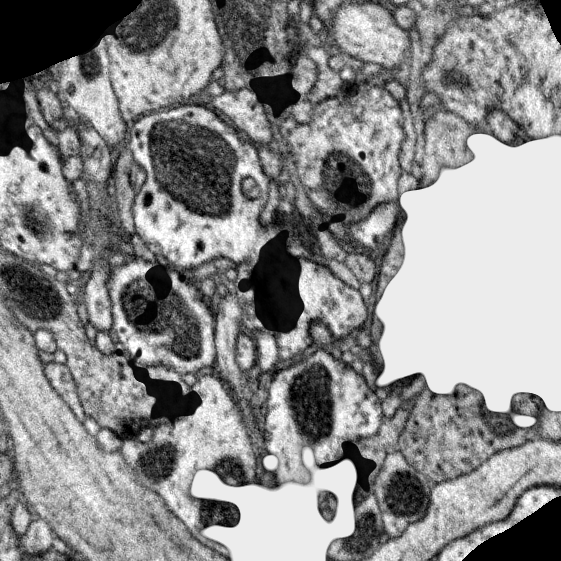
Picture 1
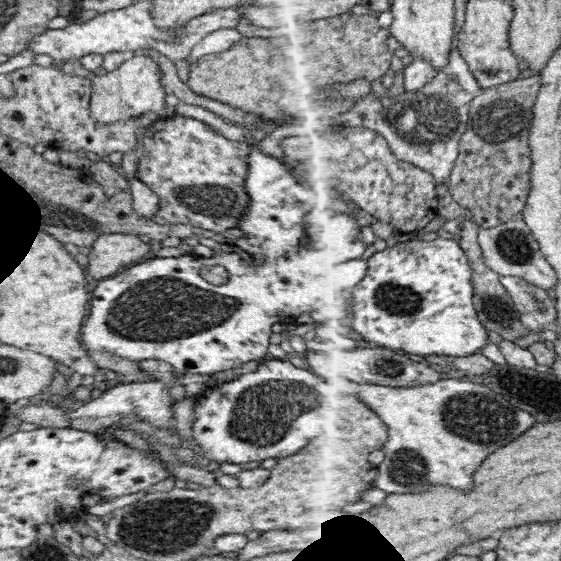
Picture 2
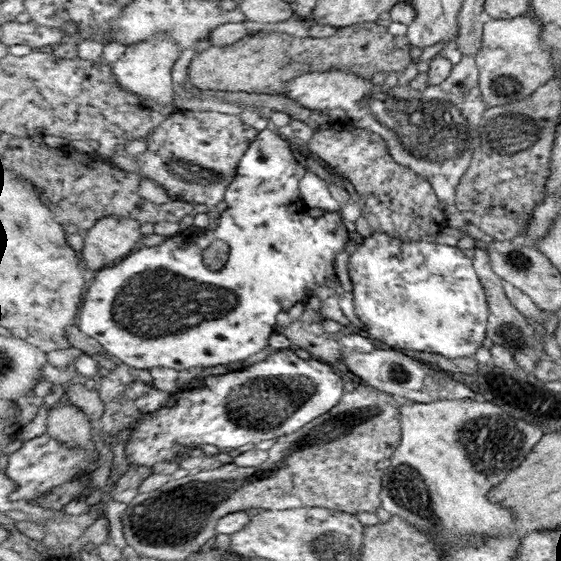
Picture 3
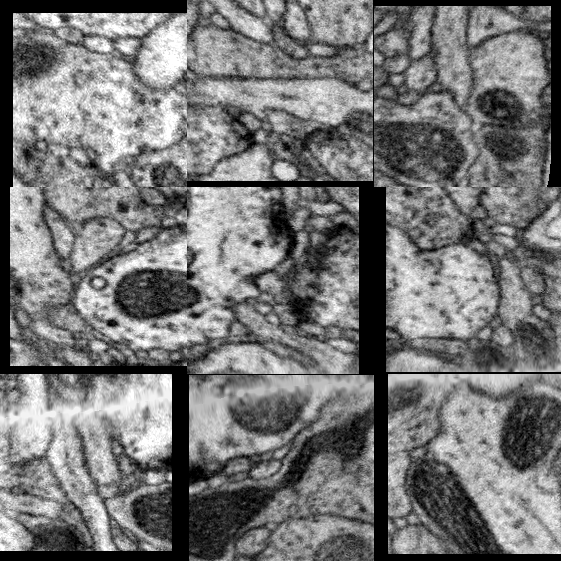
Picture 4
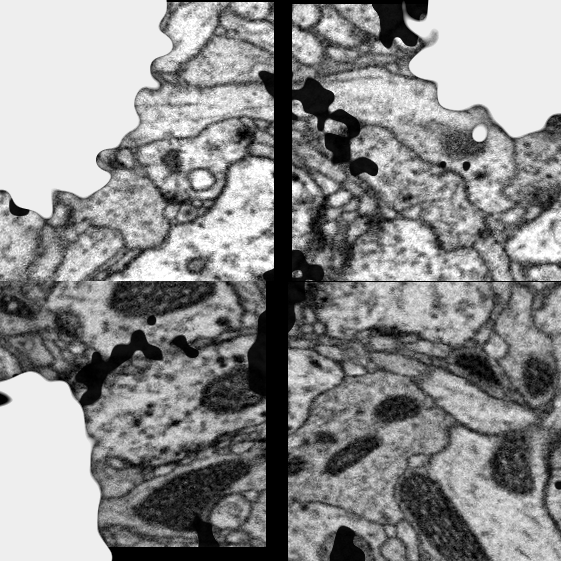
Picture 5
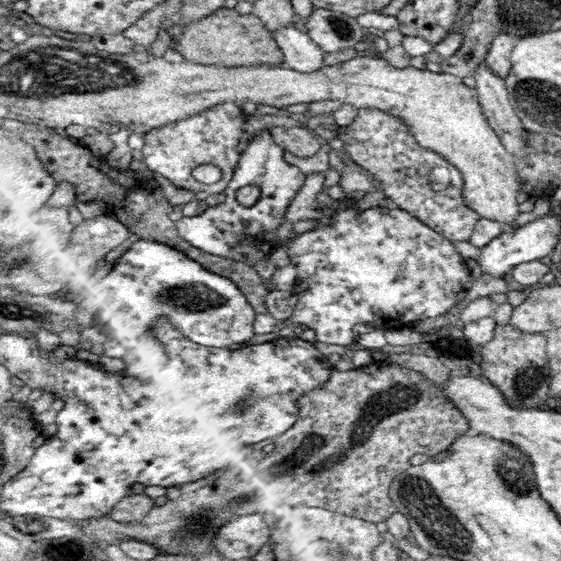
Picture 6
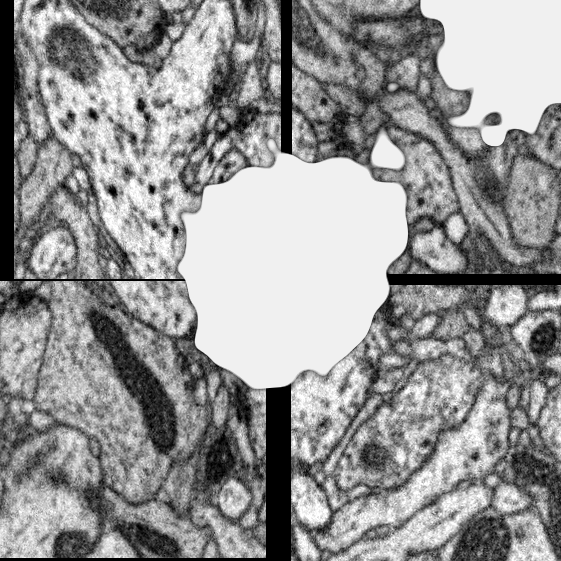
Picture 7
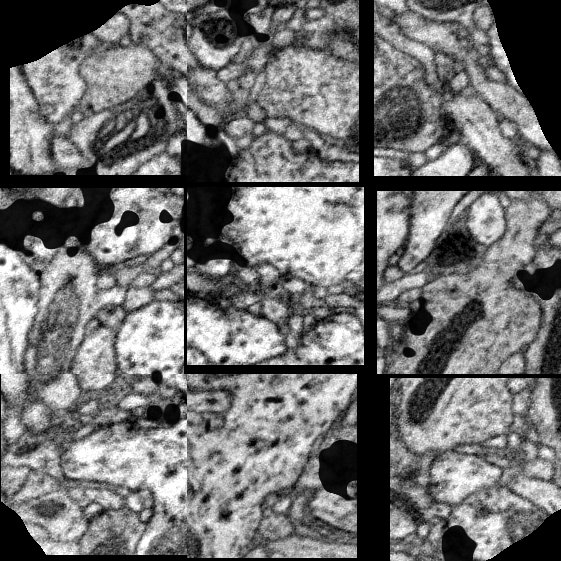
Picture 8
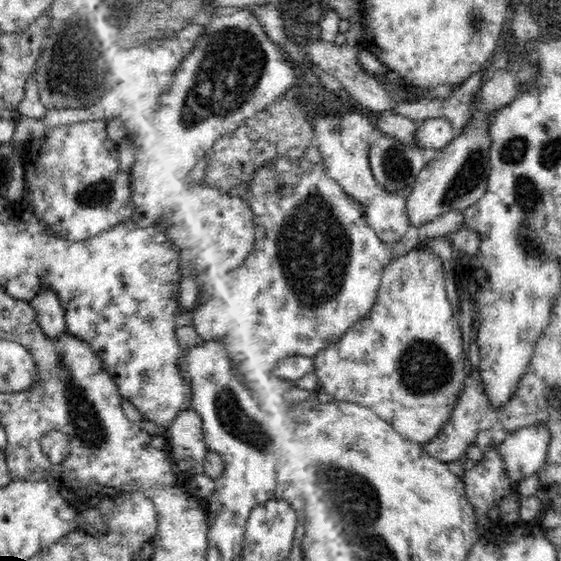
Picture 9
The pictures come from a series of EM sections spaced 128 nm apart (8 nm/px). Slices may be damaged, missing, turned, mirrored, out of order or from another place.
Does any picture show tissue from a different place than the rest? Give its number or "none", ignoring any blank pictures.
9

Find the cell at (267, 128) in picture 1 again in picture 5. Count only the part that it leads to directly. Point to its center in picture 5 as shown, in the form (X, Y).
(90, 251)

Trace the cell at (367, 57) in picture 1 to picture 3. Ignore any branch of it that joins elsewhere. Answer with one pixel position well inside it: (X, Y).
(146, 72)

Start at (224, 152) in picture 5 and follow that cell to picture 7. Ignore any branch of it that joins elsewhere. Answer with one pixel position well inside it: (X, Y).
(409, 181)

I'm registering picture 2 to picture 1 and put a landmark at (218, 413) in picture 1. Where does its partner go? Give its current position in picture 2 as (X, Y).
(375, 391)

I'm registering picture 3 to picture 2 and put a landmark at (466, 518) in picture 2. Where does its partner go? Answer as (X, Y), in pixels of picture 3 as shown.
(456, 542)

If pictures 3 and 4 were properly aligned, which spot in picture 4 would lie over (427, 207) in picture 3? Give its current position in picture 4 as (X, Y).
(442, 212)

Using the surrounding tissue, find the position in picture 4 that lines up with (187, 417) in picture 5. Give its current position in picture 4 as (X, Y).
(215, 427)

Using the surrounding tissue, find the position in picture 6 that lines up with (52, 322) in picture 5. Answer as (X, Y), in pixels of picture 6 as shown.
(79, 331)

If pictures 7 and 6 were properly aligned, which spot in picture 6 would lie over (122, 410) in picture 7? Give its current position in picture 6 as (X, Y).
(395, 433)

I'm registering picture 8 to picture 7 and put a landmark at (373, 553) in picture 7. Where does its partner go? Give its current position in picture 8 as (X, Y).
(480, 74)

